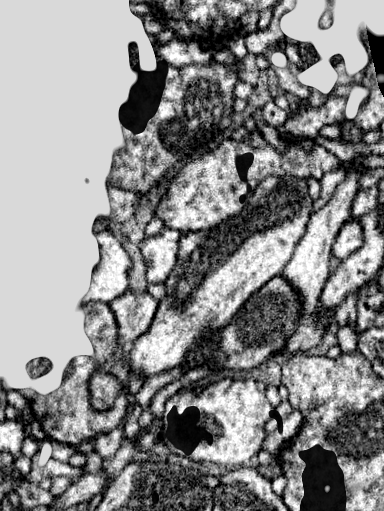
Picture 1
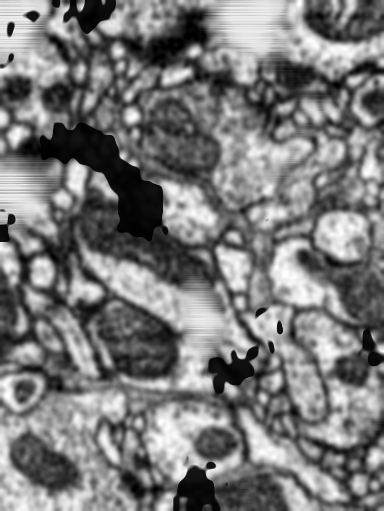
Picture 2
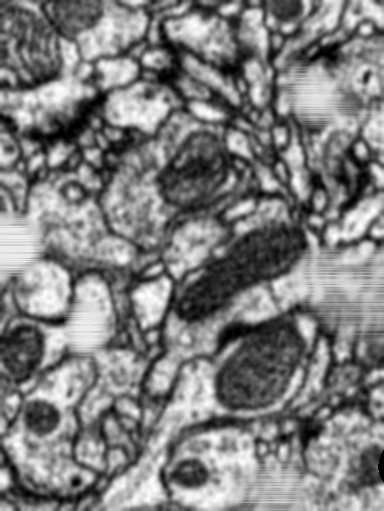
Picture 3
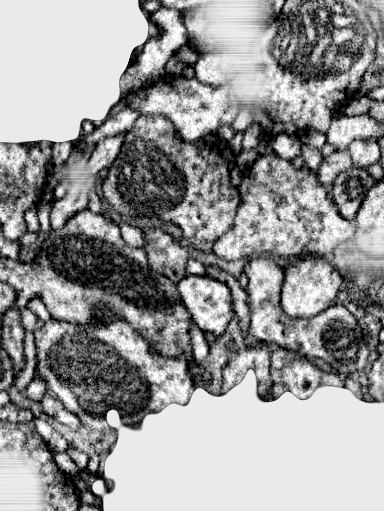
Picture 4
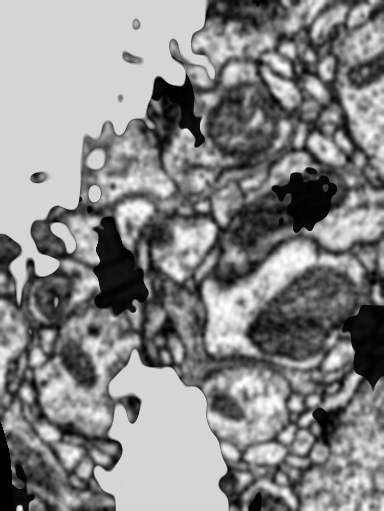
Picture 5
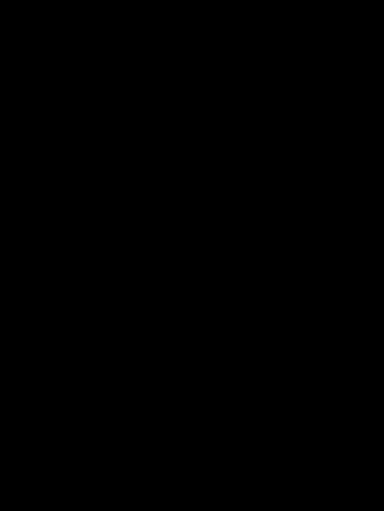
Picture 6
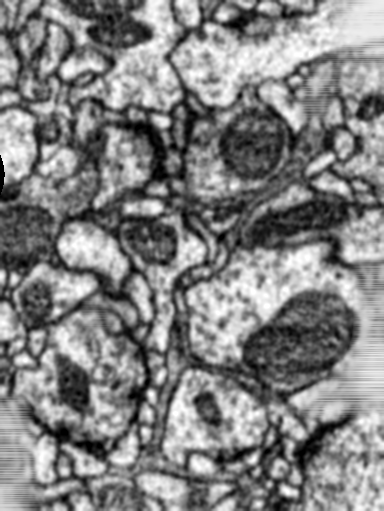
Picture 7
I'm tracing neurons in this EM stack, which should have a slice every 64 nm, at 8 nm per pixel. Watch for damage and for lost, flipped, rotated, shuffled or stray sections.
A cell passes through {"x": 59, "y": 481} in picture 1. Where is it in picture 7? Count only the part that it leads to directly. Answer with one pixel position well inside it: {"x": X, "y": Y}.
{"x": 64, "y": 469}

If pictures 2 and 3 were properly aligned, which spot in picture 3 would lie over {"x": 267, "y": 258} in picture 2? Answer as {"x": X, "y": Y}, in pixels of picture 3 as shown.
{"x": 117, "y": 297}

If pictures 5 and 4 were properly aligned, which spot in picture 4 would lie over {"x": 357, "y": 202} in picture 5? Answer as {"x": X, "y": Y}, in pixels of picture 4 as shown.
{"x": 37, "y": 268}

